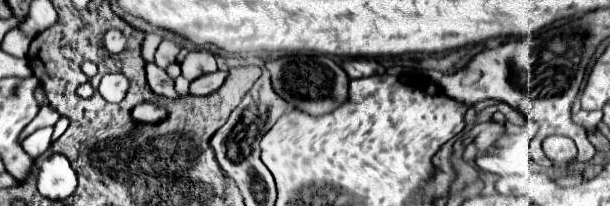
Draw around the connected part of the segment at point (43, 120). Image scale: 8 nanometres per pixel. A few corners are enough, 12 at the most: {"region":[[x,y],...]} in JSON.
{"region":[[42,106],[38,115],[24,128],[18,142],[35,130],[55,125],[60,114]]}

